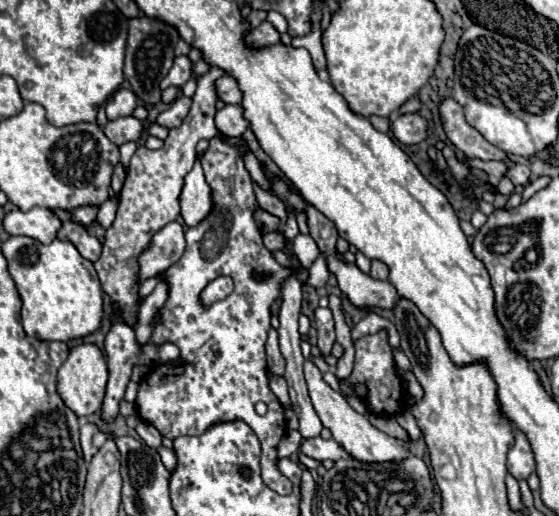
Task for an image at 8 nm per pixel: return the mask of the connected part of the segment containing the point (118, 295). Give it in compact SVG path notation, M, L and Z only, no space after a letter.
M212 68L206 76L198 80L196 94L192 98L192 108L184 118L182 126L172 128L164 146L160 150L148 150L146 146L138 146L130 164L124 188L120 190L120 206L114 224L106 230L106 242L100 258L94 262L98 278L102 282L104 292L112 298L112 306L120 308L128 324L136 322L138 308L138 254L148 246L154 232L162 226L174 222L180 216L180 192L184 186L184 176L192 170L196 160L196 144L198 140L212 140L220 136L214 126L216 114L216 90L212 84L224 76L218 68Z

